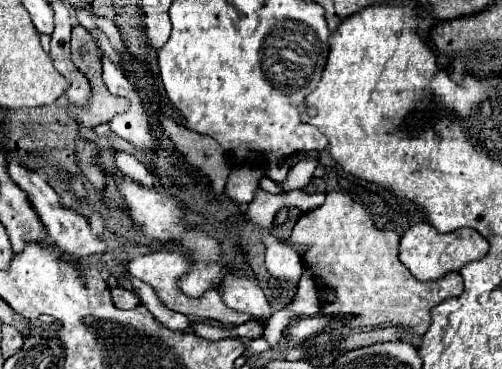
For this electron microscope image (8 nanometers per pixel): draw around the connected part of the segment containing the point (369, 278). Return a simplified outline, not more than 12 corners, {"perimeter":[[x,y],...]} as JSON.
{"perimeter":[[345,193],[303,213],[321,313],[351,329],[393,323],[423,335],[459,273],[417,281],[397,233]]}

